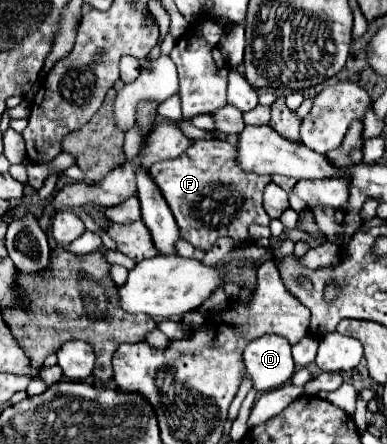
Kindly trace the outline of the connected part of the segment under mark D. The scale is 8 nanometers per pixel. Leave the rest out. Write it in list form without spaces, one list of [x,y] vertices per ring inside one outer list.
[[[261,336],[247,344],[245,352],[247,378],[253,380],[257,392],[283,386],[295,372],[291,344],[283,336]]]

